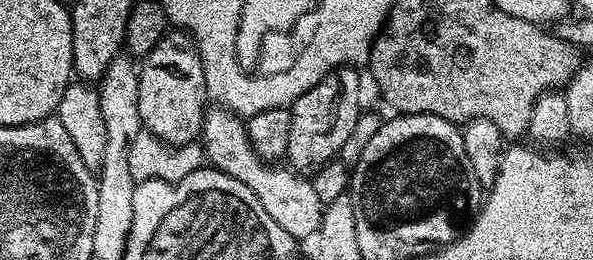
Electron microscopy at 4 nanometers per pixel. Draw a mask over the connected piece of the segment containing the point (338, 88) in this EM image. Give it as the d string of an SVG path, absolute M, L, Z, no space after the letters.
M341 66L323 76L315 88L303 92L303 96L293 102L289 110L291 140L287 144L287 162L292 169L309 176L338 157L357 118L363 113L361 78L357 74L360 73L354 67Z

